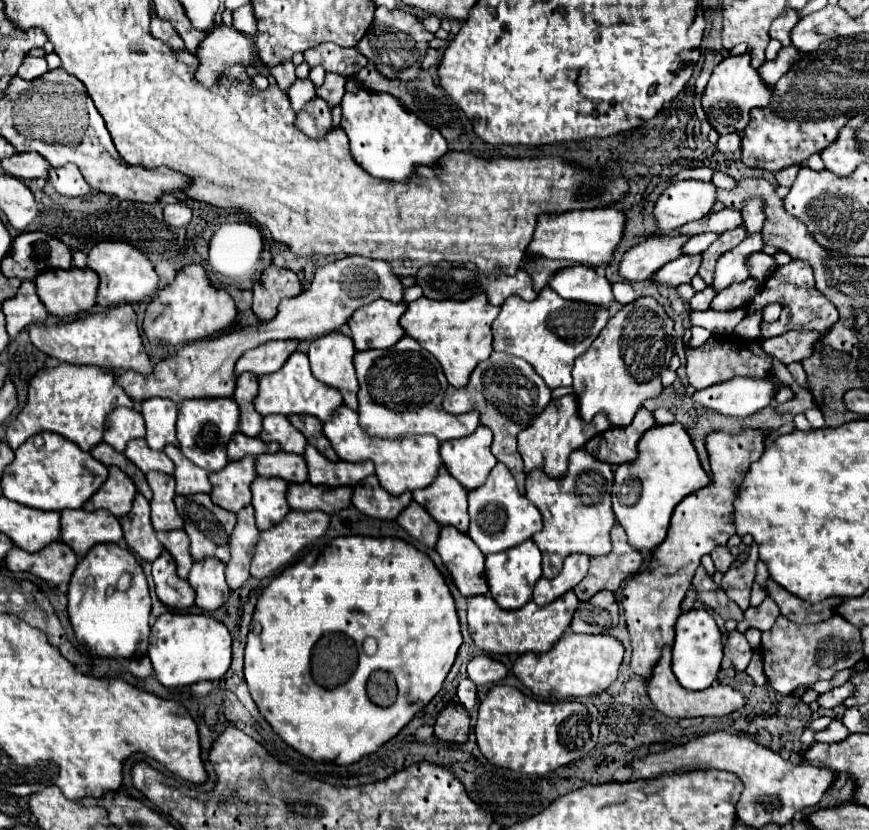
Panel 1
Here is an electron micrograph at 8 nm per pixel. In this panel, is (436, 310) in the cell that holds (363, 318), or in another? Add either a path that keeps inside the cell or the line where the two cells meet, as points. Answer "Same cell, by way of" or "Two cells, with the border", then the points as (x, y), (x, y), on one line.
Two cells, with the border (405, 336), (405, 331), (404, 329), (402, 329), (399, 320), (400, 317), (402, 317), (402, 315), (406, 312), (407, 305)

